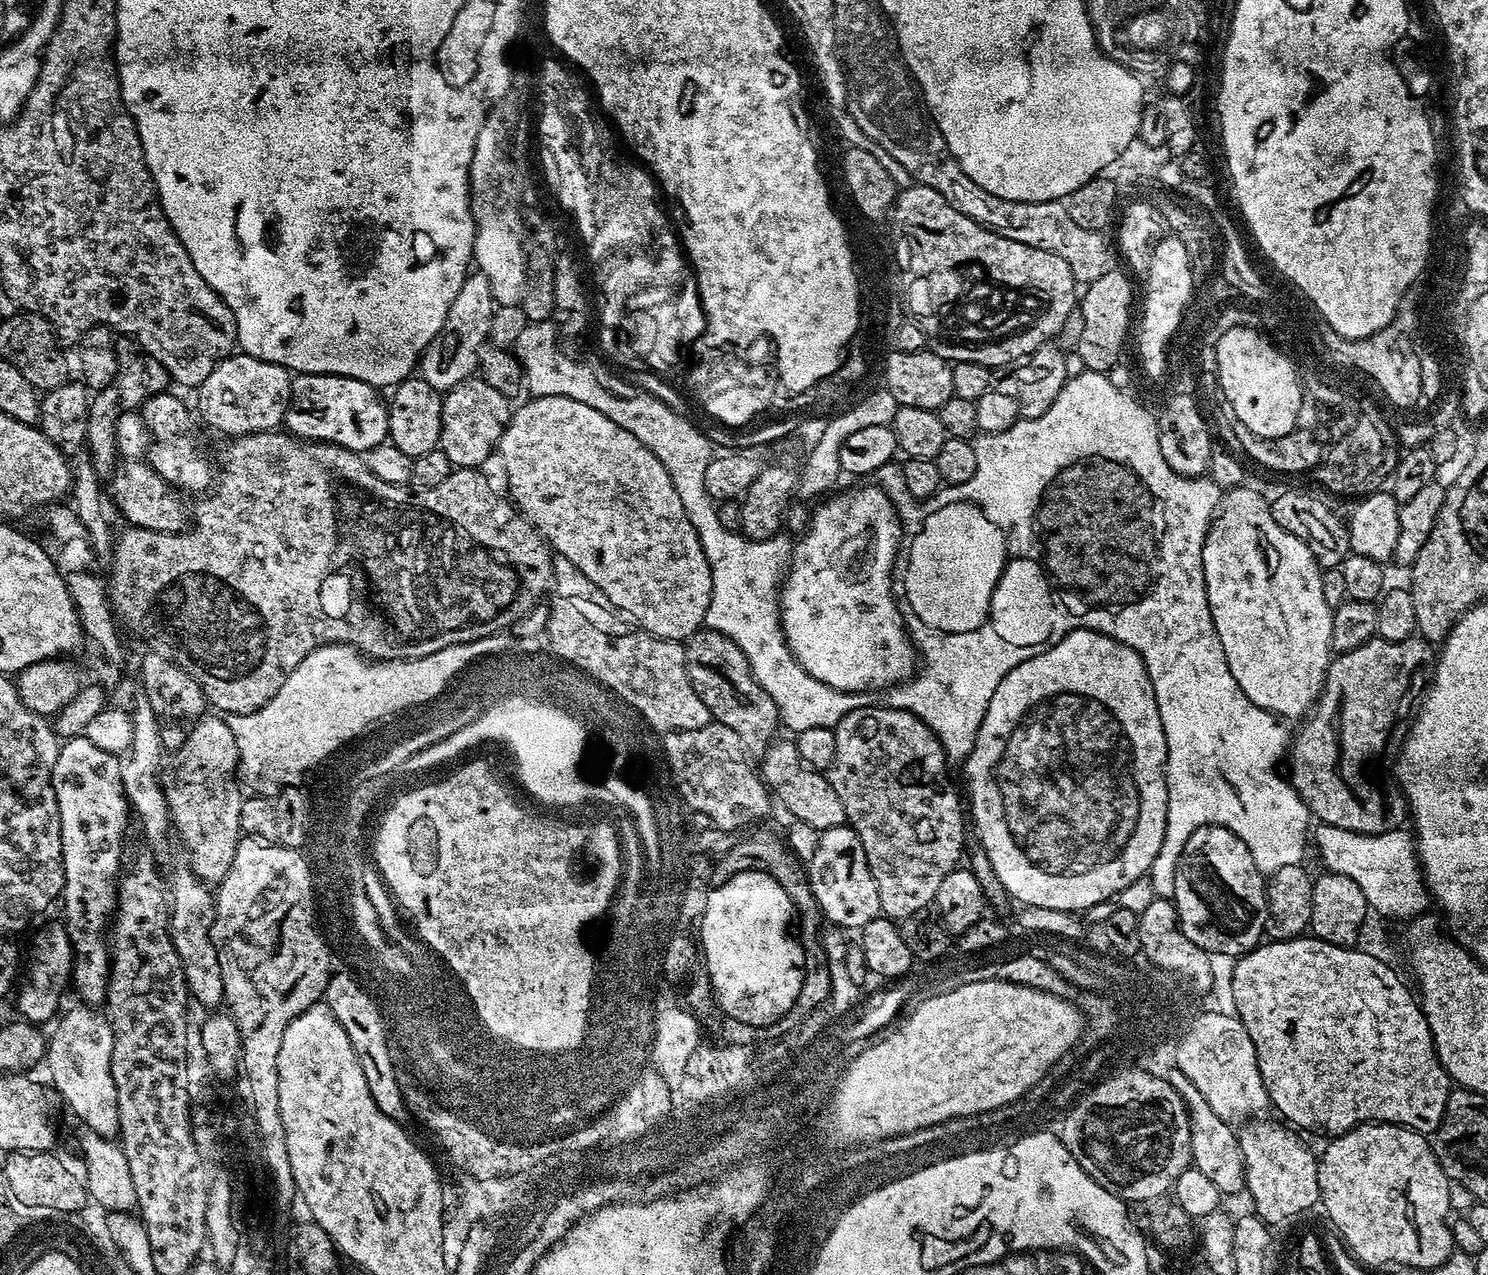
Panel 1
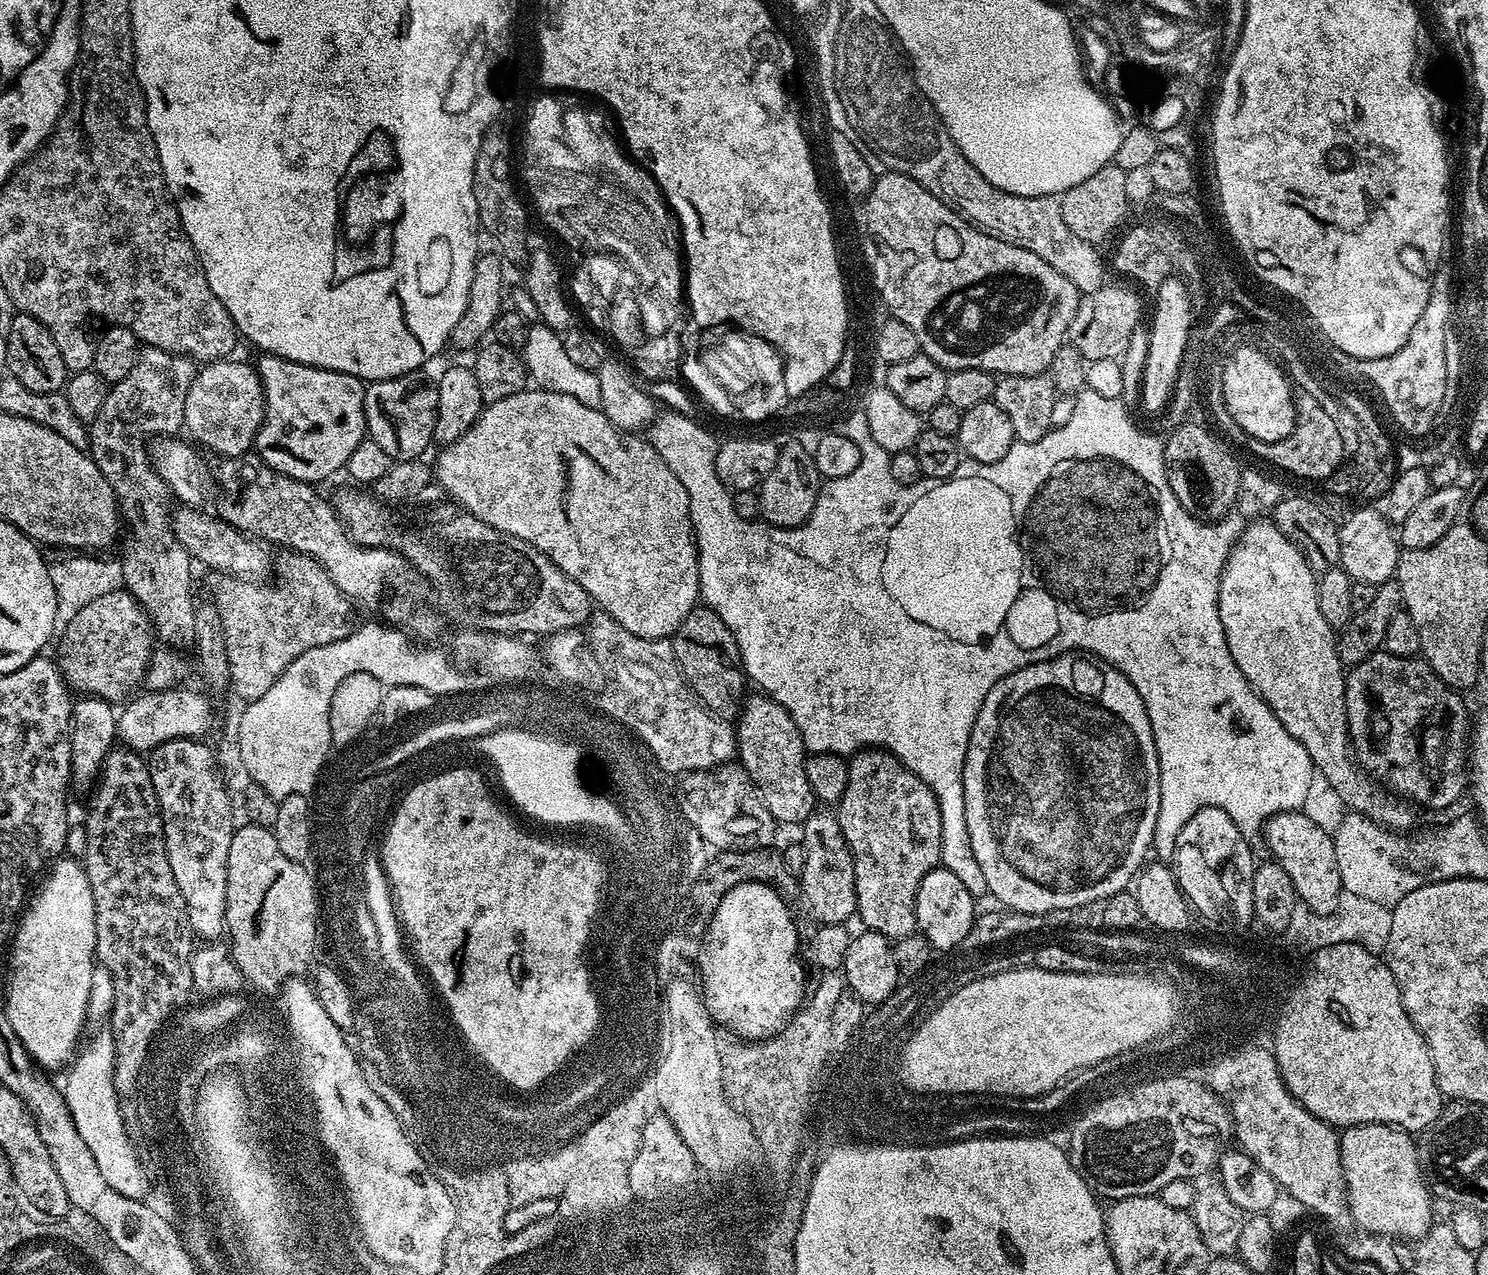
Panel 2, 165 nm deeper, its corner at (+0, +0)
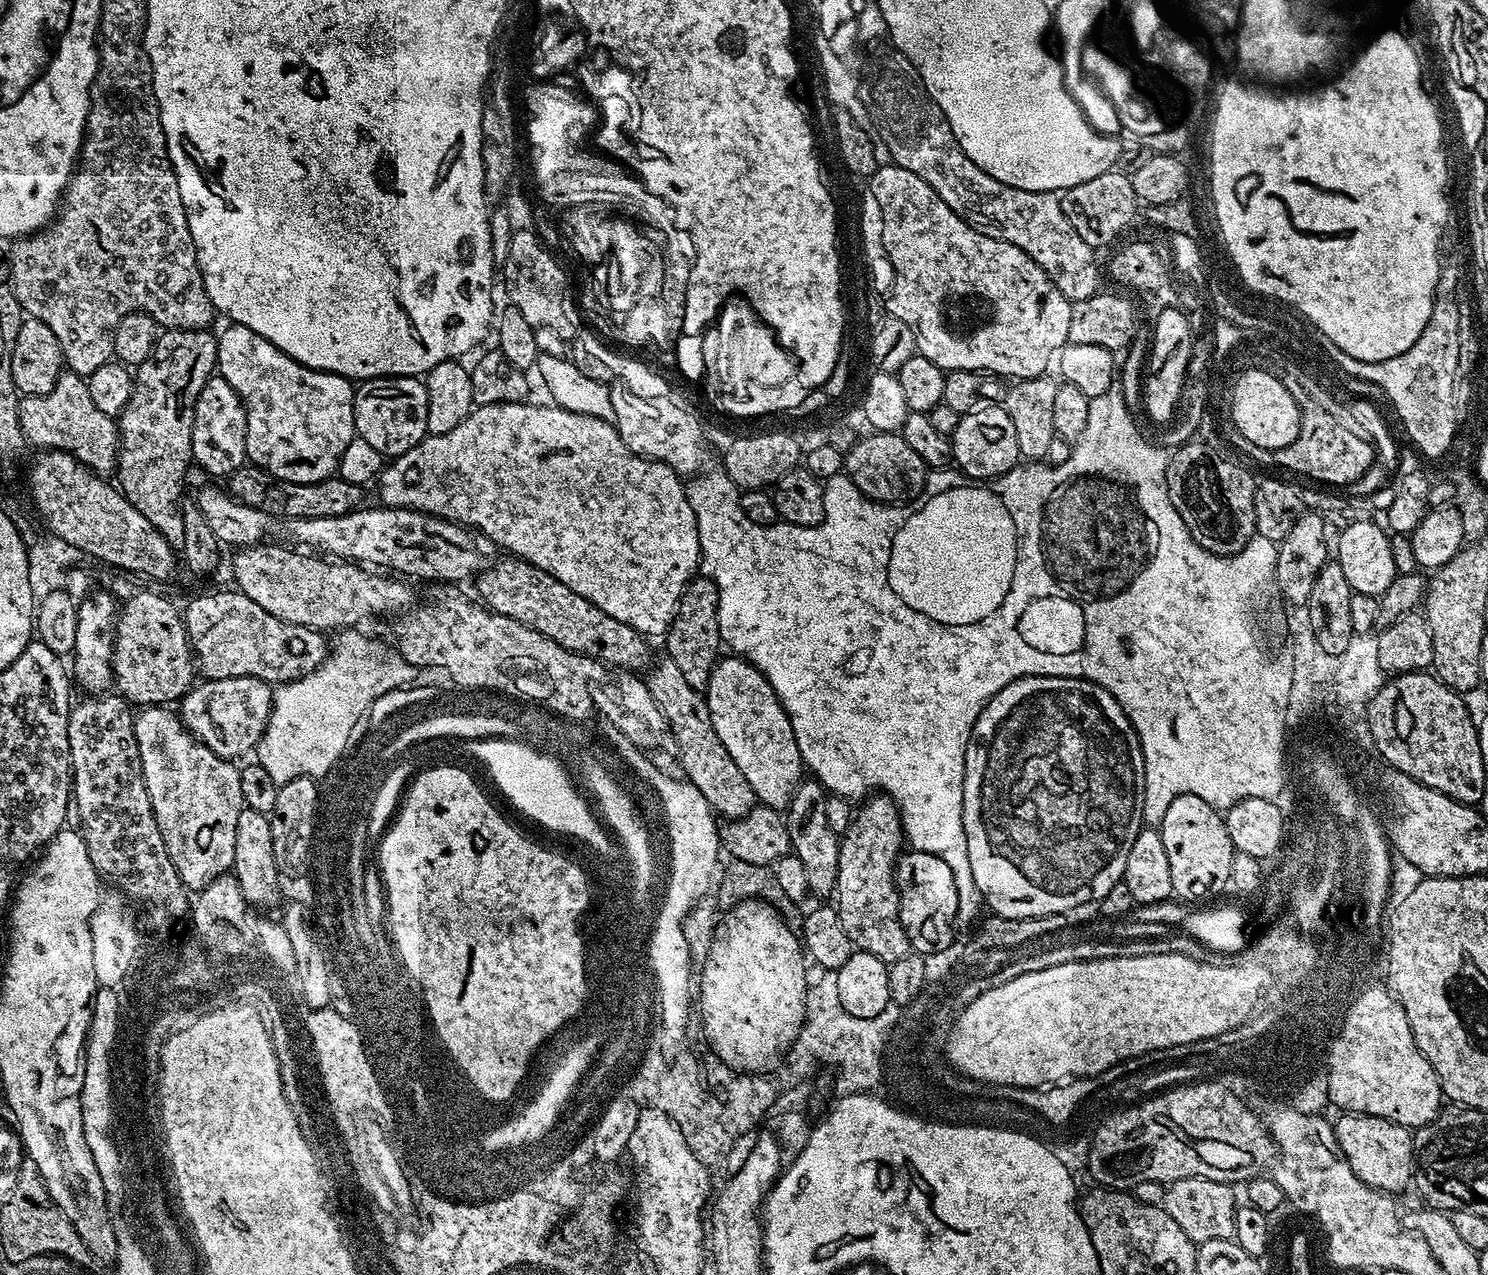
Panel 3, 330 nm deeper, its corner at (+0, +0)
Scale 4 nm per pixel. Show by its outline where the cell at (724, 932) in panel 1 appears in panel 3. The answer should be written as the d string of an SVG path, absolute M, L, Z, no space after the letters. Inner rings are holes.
M744 899L744 908L730 908L723 913L724 917L716 924L716 929L712 932L711 938L707 941L706 951L703 953L704 969L698 972L698 1017L708 1026L709 1036L712 1036L713 1043L716 1044L717 1052L726 1058L724 1065L735 1068L756 1068L766 1070L766 1065L772 1064L776 1056L784 1049L784 1044L795 1035L800 1018L800 1004L804 997L804 972L800 972L800 959L805 956L802 951L802 944L794 934L787 929L786 922L776 909L772 908L764 900Z

